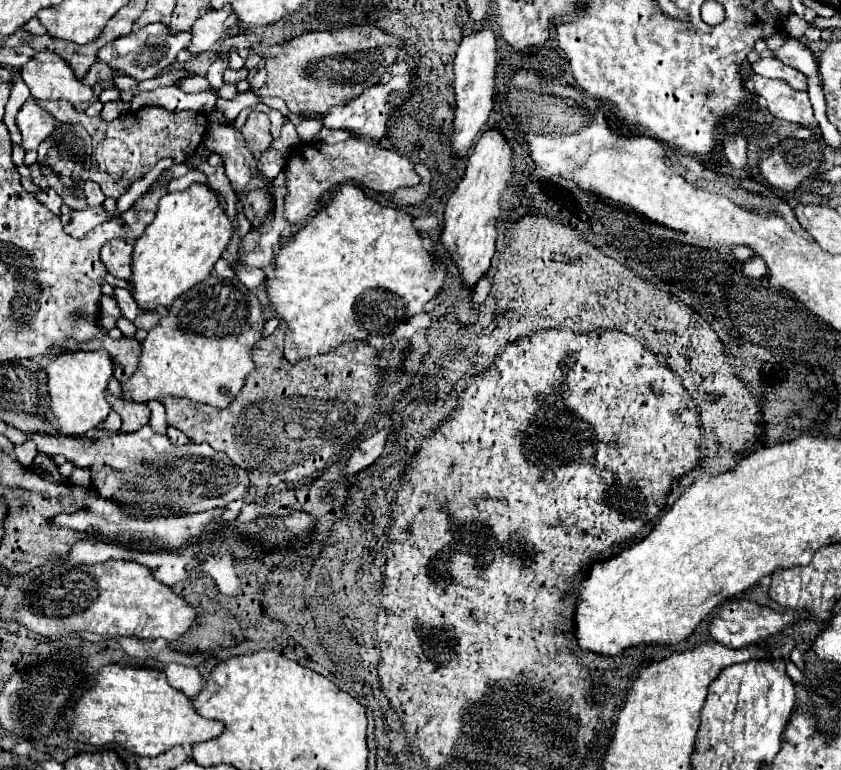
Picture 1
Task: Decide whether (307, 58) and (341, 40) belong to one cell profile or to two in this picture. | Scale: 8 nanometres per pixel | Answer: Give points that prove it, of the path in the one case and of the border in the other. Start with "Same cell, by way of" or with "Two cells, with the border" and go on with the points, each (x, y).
Same cell, by way of (309, 56), (348, 47)

